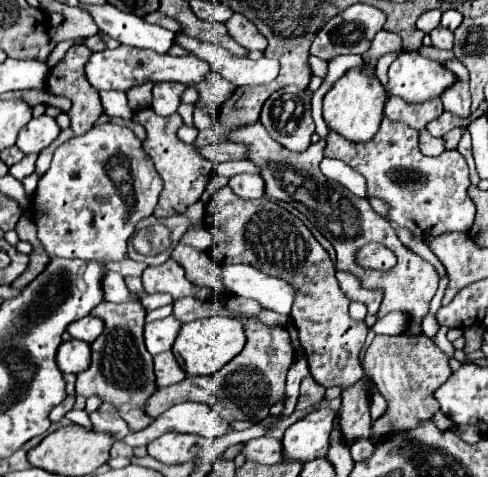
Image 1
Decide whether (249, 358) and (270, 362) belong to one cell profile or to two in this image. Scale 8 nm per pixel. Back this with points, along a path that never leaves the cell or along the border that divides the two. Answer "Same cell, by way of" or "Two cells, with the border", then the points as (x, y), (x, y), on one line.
Same cell, by way of (269, 367)

